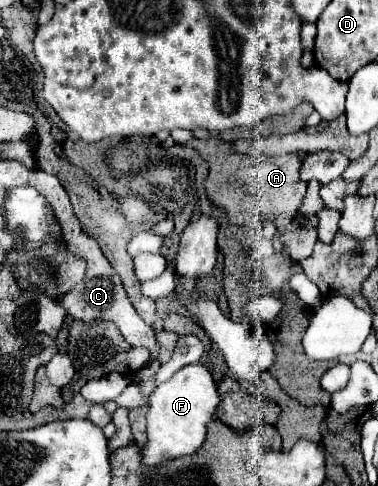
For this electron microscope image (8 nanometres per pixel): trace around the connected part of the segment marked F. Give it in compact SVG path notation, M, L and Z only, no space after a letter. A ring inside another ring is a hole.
M203 363L185 365L169 381L155 387L155 391L149 397L147 443L143 449L143 461L147 465L157 465L165 459L195 453L205 439L207 421L213 419L219 401L221 395L217 383Z

